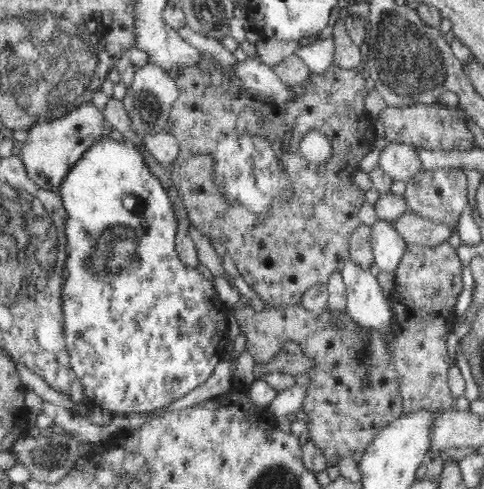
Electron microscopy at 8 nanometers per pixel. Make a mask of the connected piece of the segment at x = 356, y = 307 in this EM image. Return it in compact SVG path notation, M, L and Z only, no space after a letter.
M351 257L342 266L340 273L347 292L347 313L360 326L382 332L388 327L390 307L377 278Z

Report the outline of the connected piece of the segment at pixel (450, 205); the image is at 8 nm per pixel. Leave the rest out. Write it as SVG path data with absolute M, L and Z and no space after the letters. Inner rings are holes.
M443 168L434 171L421 169L416 174L404 181L404 203L410 214L430 220L435 223L442 223L450 227L452 235L448 243L452 248L460 248L461 239L457 233L457 222L462 211L468 208L468 187L467 176L464 170L457 168Z

